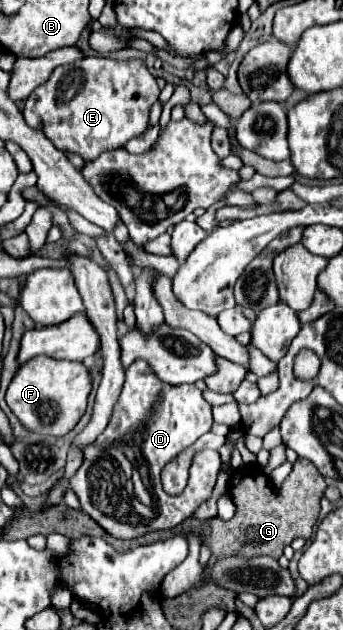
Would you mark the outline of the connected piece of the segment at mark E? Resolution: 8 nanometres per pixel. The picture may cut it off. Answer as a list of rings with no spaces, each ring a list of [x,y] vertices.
[[[88,56],[76,66],[56,68],[50,80],[26,100],[24,120],[46,134],[58,150],[70,150],[84,160],[98,158],[104,150],[124,146],[148,128],[150,106],[160,88],[142,60],[114,60]]]

